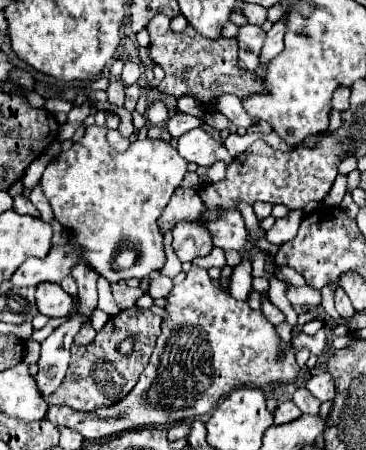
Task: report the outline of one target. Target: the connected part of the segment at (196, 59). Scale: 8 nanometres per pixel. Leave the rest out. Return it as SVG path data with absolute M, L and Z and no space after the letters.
M155 16L151 24L147 24L151 44L149 44L149 58L165 70L165 78L159 84L163 94L181 98L191 94L195 100L201 102L203 110L213 112L217 106L217 98L223 94L235 94L237 98L245 98L251 94L265 92L263 82L255 78L253 72L241 72L237 66L237 40L235 38L219 38L207 40L199 36L191 26L183 32L173 32L169 28L167 16Z

